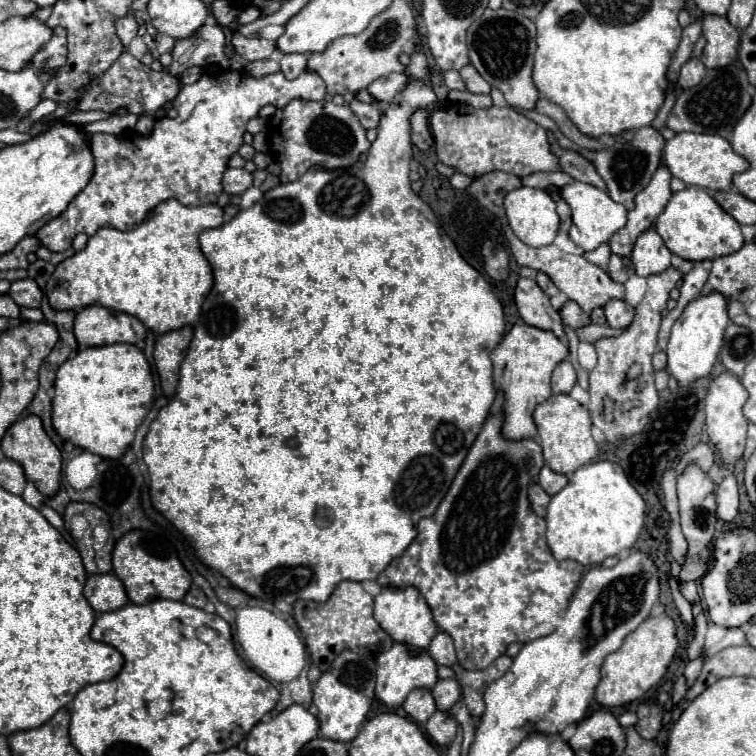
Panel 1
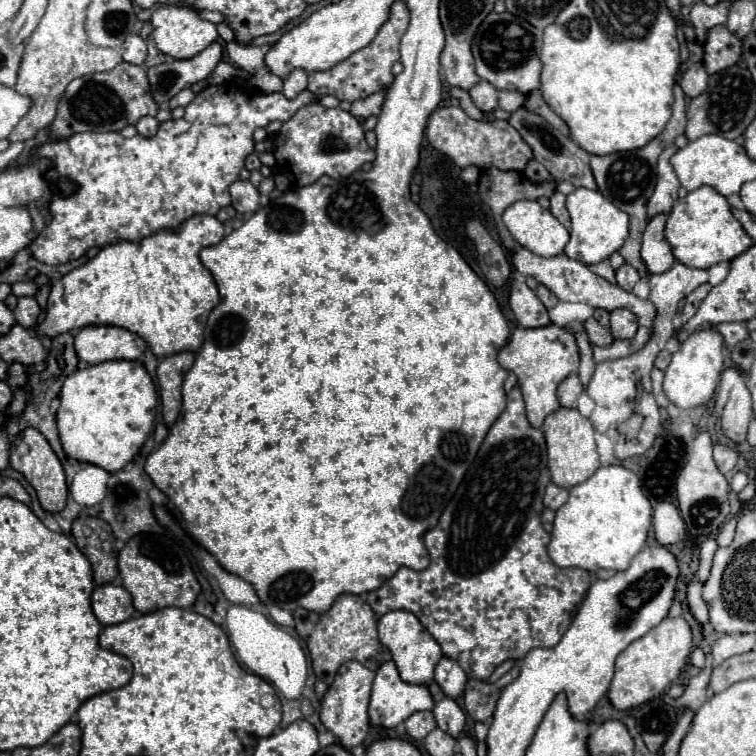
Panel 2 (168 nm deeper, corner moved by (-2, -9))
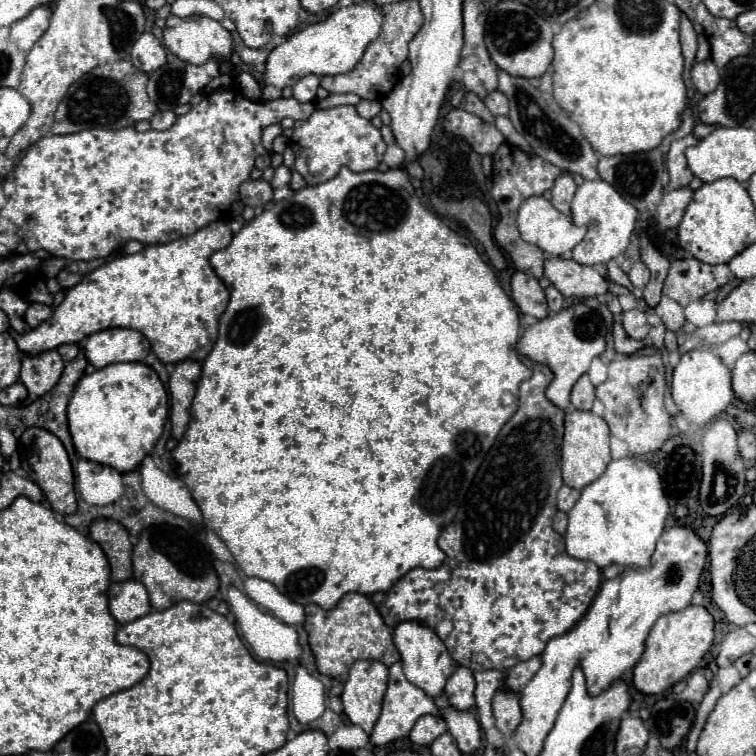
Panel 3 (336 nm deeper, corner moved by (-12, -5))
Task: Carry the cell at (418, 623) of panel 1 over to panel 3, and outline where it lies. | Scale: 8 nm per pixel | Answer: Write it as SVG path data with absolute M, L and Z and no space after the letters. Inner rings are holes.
M400 622L394 628L394 644L402 656L402 666L408 682L422 688L430 698L436 698L444 692L446 680L452 676L454 662L440 638L420 622Z

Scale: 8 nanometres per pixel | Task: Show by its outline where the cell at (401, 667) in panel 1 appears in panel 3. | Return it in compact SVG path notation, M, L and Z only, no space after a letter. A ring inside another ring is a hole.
M396 662L394 666L390 666L390 680L388 680L388 690L384 694L384 704L382 704L382 714L378 718L378 722L374 724L374 730L370 734L370 742L376 748L384 748L390 742L398 740L398 738L406 738L412 730L412 726L416 724L416 720L424 714L432 714L432 716L442 716L440 710L434 706L434 700L430 696L424 694L424 690L420 690L418 686L410 684L402 672L402 664Z

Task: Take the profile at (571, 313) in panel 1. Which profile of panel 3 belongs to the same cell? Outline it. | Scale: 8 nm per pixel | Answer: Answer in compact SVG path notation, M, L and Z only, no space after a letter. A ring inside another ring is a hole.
M616 322L614 328L612 328L612 336L614 336L614 348L620 356L626 356L626 354L634 354L642 348L648 346L648 340L634 340L634 338L628 338L628 334L624 332L622 324Z

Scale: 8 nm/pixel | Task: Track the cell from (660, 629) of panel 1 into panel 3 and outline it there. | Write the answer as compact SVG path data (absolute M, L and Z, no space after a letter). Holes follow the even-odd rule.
M688 606L656 620L646 640L646 650L634 666L634 686L646 694L658 694L686 678L704 658L714 642L714 618L704 606Z

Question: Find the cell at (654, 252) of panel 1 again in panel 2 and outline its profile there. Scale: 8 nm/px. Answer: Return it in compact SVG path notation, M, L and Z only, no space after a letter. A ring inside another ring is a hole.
M664 214L656 216L646 226L644 236L642 236L640 256L642 256L642 262L644 262L648 274L664 274L676 262L672 256L670 244L664 238L664 224L666 224L666 216Z

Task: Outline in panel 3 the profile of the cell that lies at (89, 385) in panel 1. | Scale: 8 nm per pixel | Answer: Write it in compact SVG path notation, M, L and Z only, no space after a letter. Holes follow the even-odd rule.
M126 362L126 364L110 364L102 370L86 374L76 384L76 390L68 404L68 430L74 442L76 452L84 460L92 460L104 466L118 468L120 474L132 472L140 466L140 462L152 452L154 444L158 442L164 422L168 416L168 394L158 378L158 374L142 364L142 362Z

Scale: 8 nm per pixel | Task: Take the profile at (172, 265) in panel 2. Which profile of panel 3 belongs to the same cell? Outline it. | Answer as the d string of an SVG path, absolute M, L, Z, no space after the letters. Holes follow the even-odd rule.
M212 222L206 228L198 230L192 236L178 238L170 244L158 244L158 246L146 246L138 254L126 254L118 256L110 264L90 272L84 276L80 284L70 288L66 292L64 302L54 310L52 318L42 322L38 328L18 334L13 329L9 329L18 350L26 356L38 356L46 350L54 350L60 344L78 344L84 340L88 334L108 330L108 328L132 328L144 334L150 344L154 354L162 364L178 364L182 360L196 360L204 362L204 358L210 354L212 346L216 344L218 336L218 318L228 306L228 290L224 282L216 276L216 272L210 266L210 256L222 248L226 248L232 240L232 232L226 222Z

